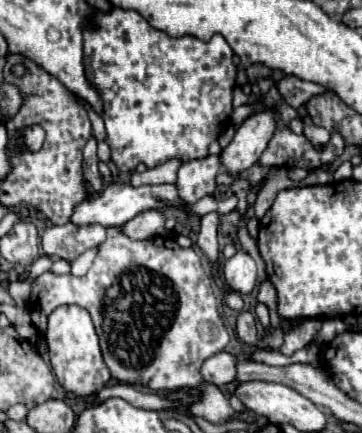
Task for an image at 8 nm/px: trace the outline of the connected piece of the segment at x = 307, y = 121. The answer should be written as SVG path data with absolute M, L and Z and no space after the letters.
M302 105L298 109L298 115L304 119L304 135L312 141L312 145L326 145L330 141L330 133L324 127L314 125L314 121L310 119L310 115L306 111L306 105Z

